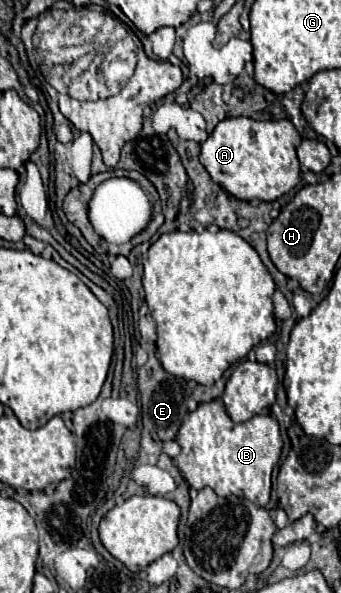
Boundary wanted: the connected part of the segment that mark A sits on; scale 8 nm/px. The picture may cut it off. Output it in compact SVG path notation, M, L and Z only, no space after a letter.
M226 118L202 144L200 162L212 182L230 196L238 200L256 198L272 202L300 182L300 164L294 148L296 136L298 132L290 120L258 122L252 118Z

